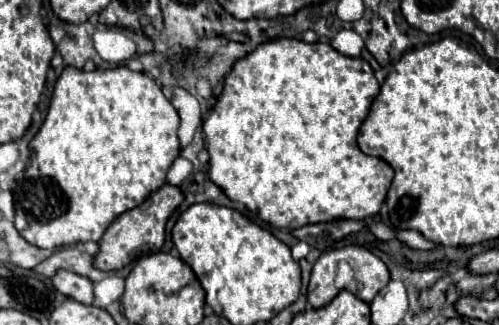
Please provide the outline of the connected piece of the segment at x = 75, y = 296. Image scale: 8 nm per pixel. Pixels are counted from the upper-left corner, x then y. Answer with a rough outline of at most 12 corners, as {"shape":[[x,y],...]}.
{"shape":[[58,270],[52,286],[82,304],[94,302],[90,278]]}

